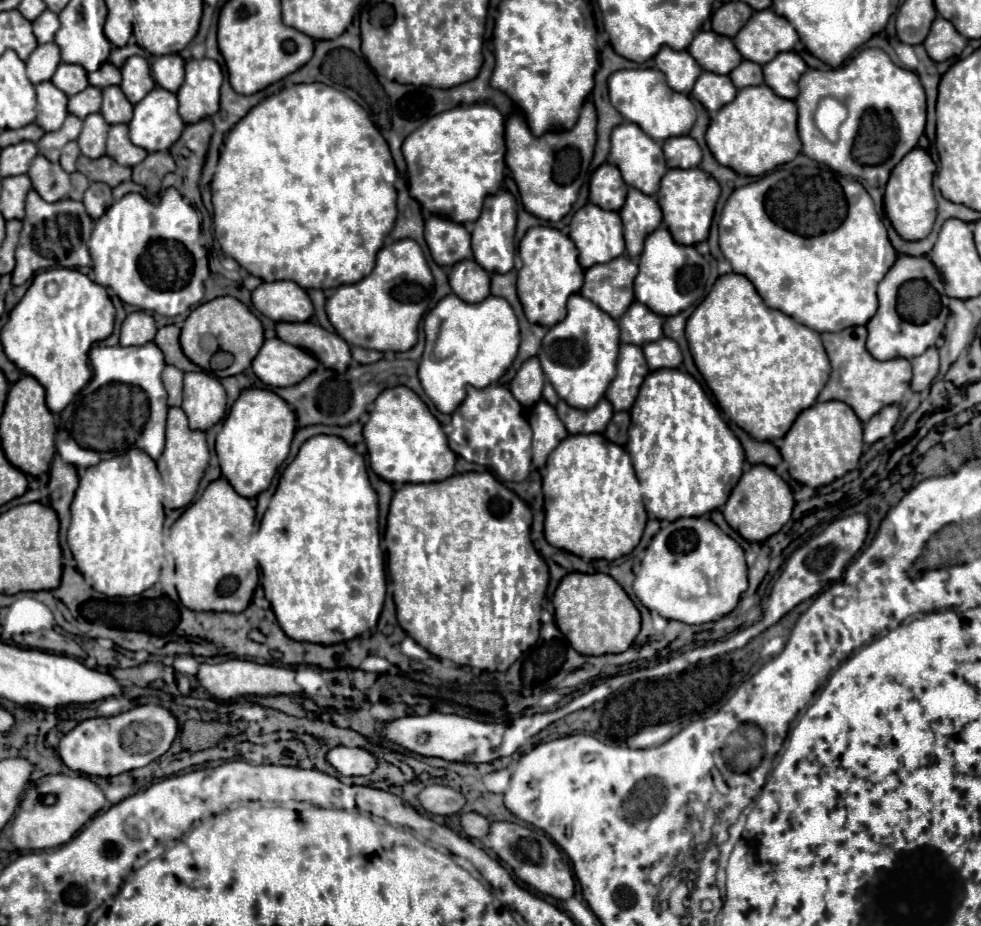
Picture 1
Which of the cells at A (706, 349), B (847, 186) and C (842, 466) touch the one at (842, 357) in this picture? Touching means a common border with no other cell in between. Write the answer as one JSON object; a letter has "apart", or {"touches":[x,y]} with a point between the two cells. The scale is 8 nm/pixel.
{"A":{"touches":[830,365]},"B":{"touches":[842,329]},"C":{"touches":[847,405]}}

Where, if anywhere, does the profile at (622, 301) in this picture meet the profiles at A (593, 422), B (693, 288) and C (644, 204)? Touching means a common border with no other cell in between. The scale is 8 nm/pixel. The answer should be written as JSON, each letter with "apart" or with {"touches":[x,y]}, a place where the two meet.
{"A":"apart","B":{"touches":[633,281]},"C":{"touches":[630,257]}}

